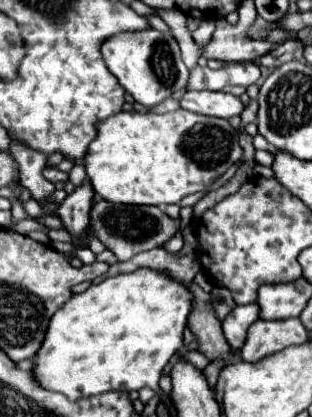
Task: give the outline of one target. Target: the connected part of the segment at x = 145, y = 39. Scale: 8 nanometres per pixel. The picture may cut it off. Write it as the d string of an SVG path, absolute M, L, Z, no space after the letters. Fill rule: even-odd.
M157 29L143 33L119 33L115 37L109 37L101 45L101 53L107 69L117 77L119 85L145 107L163 103L165 99L173 97L173 93L181 91L189 81L189 69L181 61L177 41L173 37L165 37Z

